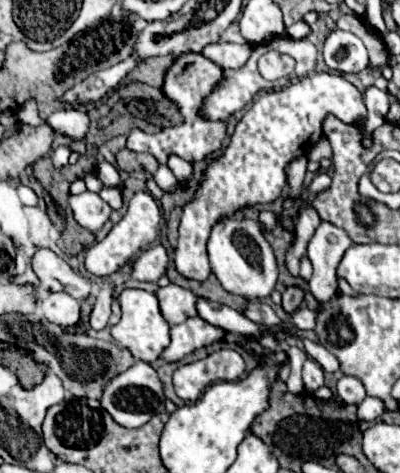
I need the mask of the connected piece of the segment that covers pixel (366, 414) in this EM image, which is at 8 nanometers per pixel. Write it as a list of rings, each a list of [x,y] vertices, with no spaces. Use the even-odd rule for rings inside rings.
[[[367,396],[359,406],[357,406],[357,418],[363,422],[373,422],[377,416],[383,414],[383,402],[377,398]]]

